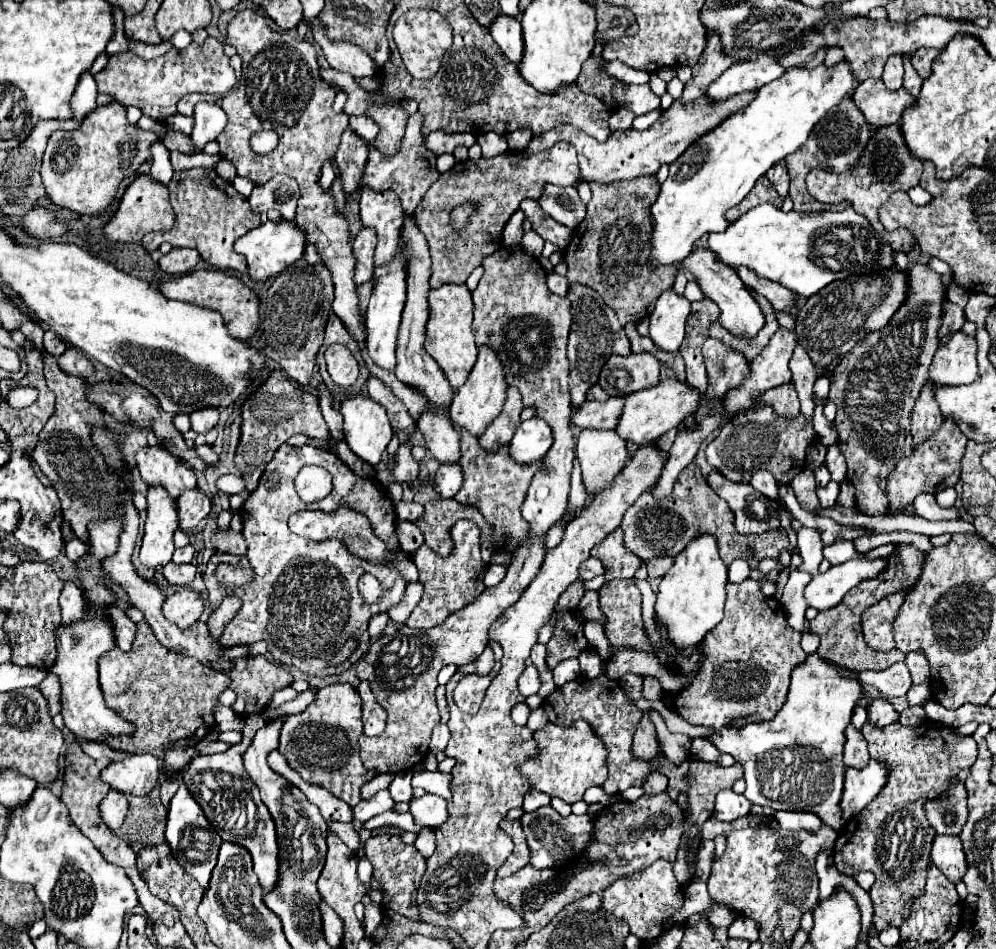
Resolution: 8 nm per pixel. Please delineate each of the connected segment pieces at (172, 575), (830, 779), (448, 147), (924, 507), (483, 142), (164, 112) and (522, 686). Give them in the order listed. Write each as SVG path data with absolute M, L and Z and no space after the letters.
M168 563L162 567L164 577L168 579L170 585L174 587L188 587L194 581L196 575L196 567L194 565L178 565L178 563Z
M810 653L790 673L786 703L772 721L748 723L740 729L726 727L714 731L708 739L722 753L730 753L744 767L744 795L754 805L766 805L774 811L804 809L816 813L824 825L842 831L844 821L838 813L838 801L844 783L844 729L850 725L854 707L866 691L856 671Z
M430 133L426 137L424 145L434 155L442 155L442 153L454 153L454 149L460 147L460 145L472 147L474 141L476 141L476 137L470 135L470 133L452 133L452 135L446 135L446 133Z
M924 493L918 495L914 499L914 509L920 517L928 519L928 521L942 521L942 519L958 519L958 509L950 507L950 509L942 509L936 503L936 497L932 493Z
M484 133L482 137L478 137L478 145L482 147L482 157L496 157L500 153L508 151L506 145L506 137L504 135L496 135L496 133Z
M208 37L202 45L192 41L186 49L170 49L166 55L146 61L130 51L116 53L108 59L108 65L94 75L98 91L114 97L120 105L138 107L144 115L164 121L166 117L176 113L176 103L188 93L216 93L224 95L236 83L234 69L230 67L230 59L224 55L224 45Z
M528 665L524 669L524 673L518 677L518 691L528 697L528 695L534 695L538 693L540 689L540 679L538 679L538 673L536 673L536 667L534 665Z

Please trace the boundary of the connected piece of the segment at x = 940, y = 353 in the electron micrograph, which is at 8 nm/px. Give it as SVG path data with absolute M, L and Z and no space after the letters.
M956 331L938 345L930 365L930 377L940 385L964 385L978 377L978 343L974 337Z

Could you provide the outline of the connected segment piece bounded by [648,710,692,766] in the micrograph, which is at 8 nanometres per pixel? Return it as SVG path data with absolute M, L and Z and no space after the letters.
M655 710L648 713L655 725L660 749L676 766L681 765L690 755L692 739L685 734L671 733L664 719Z

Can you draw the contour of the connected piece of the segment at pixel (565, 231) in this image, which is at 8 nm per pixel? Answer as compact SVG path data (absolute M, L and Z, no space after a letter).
M524 199L520 203L520 209L524 211L526 219L532 223L532 229L544 239L544 241L550 241L554 243L556 247L564 249L568 243L570 243L570 229L558 221L554 221L552 217L546 217L540 209L538 209L538 203L534 199Z

